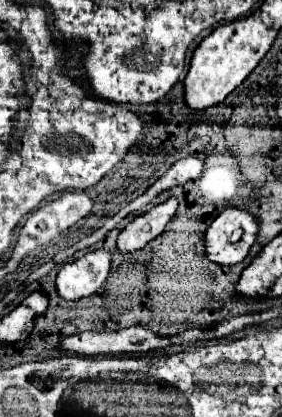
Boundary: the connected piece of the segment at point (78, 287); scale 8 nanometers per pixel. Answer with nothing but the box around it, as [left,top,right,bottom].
[56,247,110,301]

